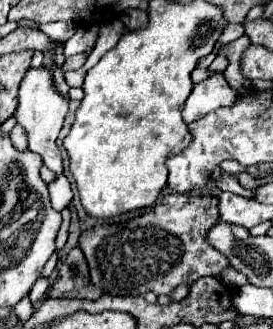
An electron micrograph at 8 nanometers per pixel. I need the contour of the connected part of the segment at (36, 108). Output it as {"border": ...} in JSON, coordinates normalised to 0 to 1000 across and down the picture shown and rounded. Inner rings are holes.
{"border":[[[161,198],[154,204],[110,204],[103,222],[88,228],[88,246],[73,246],[73,271],[66,271],[66,325],[59,325],[59,368],[66,380],[88,386],[95,410],[103,410],[103,441],[110,441],[110,459],[139,465],[161,489],[161,502],[176,514],[190,514],[198,526],[227,526],[227,477],[212,465],[212,447],[205,447],[205,422],[212,422],[212,404],[227,392],[227,374],[242,362],[242,343],[249,343],[249,319],[256,319],[256,301],[227,283],[205,277],[198,264],[198,234],[190,234],[190,216],[168,210]]]}

